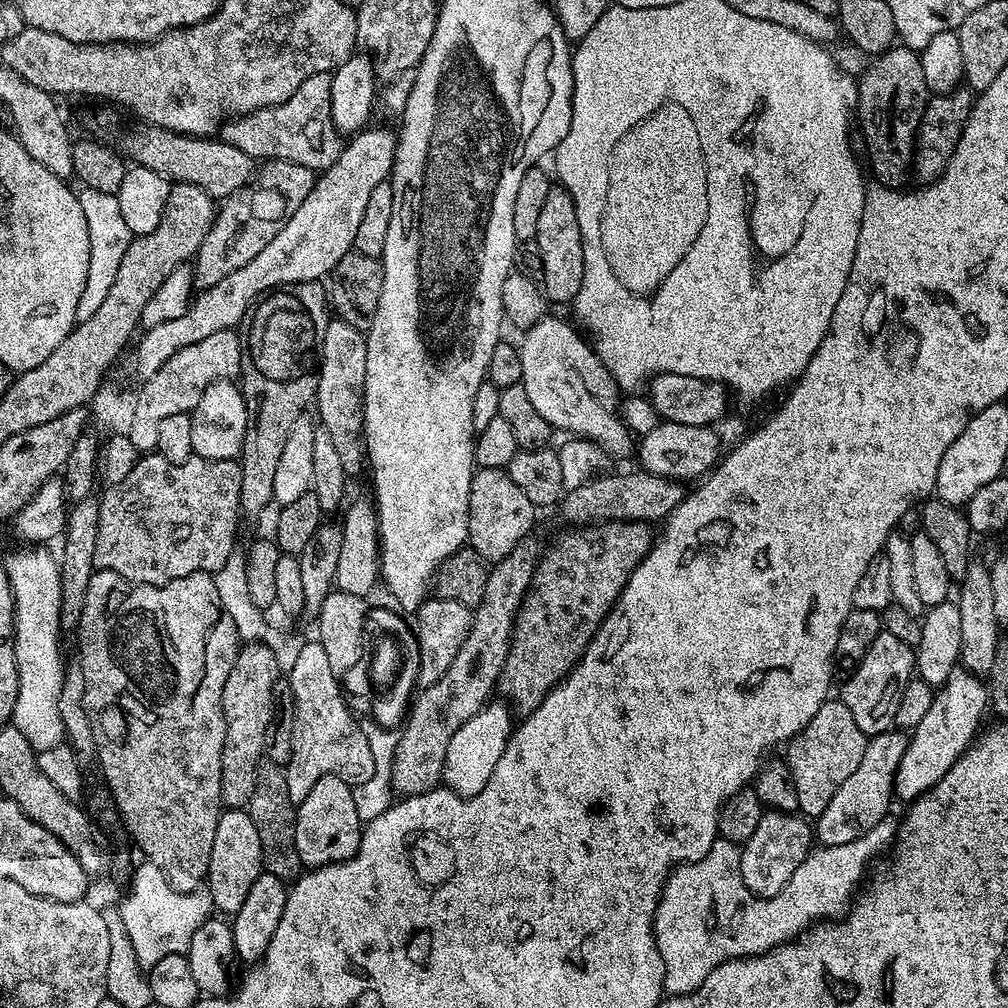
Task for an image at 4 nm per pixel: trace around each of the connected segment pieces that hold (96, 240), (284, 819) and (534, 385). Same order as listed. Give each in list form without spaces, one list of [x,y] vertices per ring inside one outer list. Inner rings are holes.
[[[81,187],[78,195],[82,214],[86,214],[86,230],[90,234],[90,270],[86,272],[86,290],[82,290],[82,298],[78,298],[76,315],[77,321],[81,321],[90,318],[98,311],[98,306],[102,306],[134,237],[130,226],[126,226],[126,221],[122,219],[122,209],[118,206],[116,194],[102,194],[102,190]]]
[[[261,762],[256,767],[254,794],[246,809],[249,818],[258,829],[258,842],[262,842],[263,871],[274,874],[285,882],[295,882],[302,875],[302,865],[298,858],[298,846],[294,842],[297,805],[290,798],[286,786],[286,771],[279,764]]]
[[[552,314],[545,315],[535,325],[523,333],[524,341],[519,341],[520,357],[522,358],[522,378],[520,383],[530,398],[530,403],[553,429],[570,432],[576,438],[583,438],[597,444],[612,458],[633,455],[634,436],[628,431],[620,415],[622,391],[617,377],[610,374],[610,370],[600,360],[595,347],[587,339],[583,340],[570,325]]]

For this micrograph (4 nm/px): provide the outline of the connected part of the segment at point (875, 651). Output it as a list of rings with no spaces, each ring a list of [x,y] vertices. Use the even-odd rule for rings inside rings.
[[[883,630],[878,634],[878,638],[874,638],[874,646],[870,646],[866,658],[862,658],[859,666],[845,679],[848,681],[845,682],[844,693],[842,693],[846,710],[850,710],[854,722],[858,722],[858,730],[862,730],[865,736],[871,738],[887,732],[893,727],[898,702],[902,698],[902,690],[907,686],[909,680],[913,679],[915,667],[916,653],[906,642],[898,642],[898,638],[894,638],[894,634]]]

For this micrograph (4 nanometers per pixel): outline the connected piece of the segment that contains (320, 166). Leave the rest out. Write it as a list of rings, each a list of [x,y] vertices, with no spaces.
[[[327,72],[314,74],[286,102],[235,117],[223,125],[224,143],[238,146],[256,162],[285,160],[311,168],[316,174],[323,172],[335,162],[342,147],[342,136],[331,118],[331,80]]]

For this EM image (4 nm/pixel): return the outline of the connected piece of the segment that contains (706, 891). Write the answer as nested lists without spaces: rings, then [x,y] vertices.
[[[885,818],[862,838],[854,838],[854,842],[842,842],[842,846],[813,847],[808,857],[798,866],[798,870],[794,870],[790,882],[786,882],[786,886],[782,886],[782,890],[768,900],[753,896],[742,882],[740,848],[729,840],[718,838],[710,846],[706,858],[693,864],[681,864],[680,867],[673,868],[668,875],[668,880],[664,883],[654,918],[656,945],[664,963],[665,993],[668,996],[690,994],[698,990],[698,986],[702,986],[702,982],[706,982],[706,978],[710,978],[710,974],[718,970],[718,966],[731,960],[760,956],[763,952],[777,948],[779,944],[787,944],[797,939],[801,933],[813,927],[817,922],[831,922],[843,917],[869,871],[868,863],[884,847],[885,851],[895,841],[897,827],[895,819],[892,821],[892,818]]]

